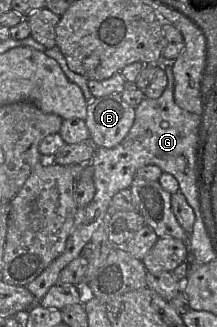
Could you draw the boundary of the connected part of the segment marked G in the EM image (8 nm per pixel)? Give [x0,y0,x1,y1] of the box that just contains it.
[26,63,201,303]

